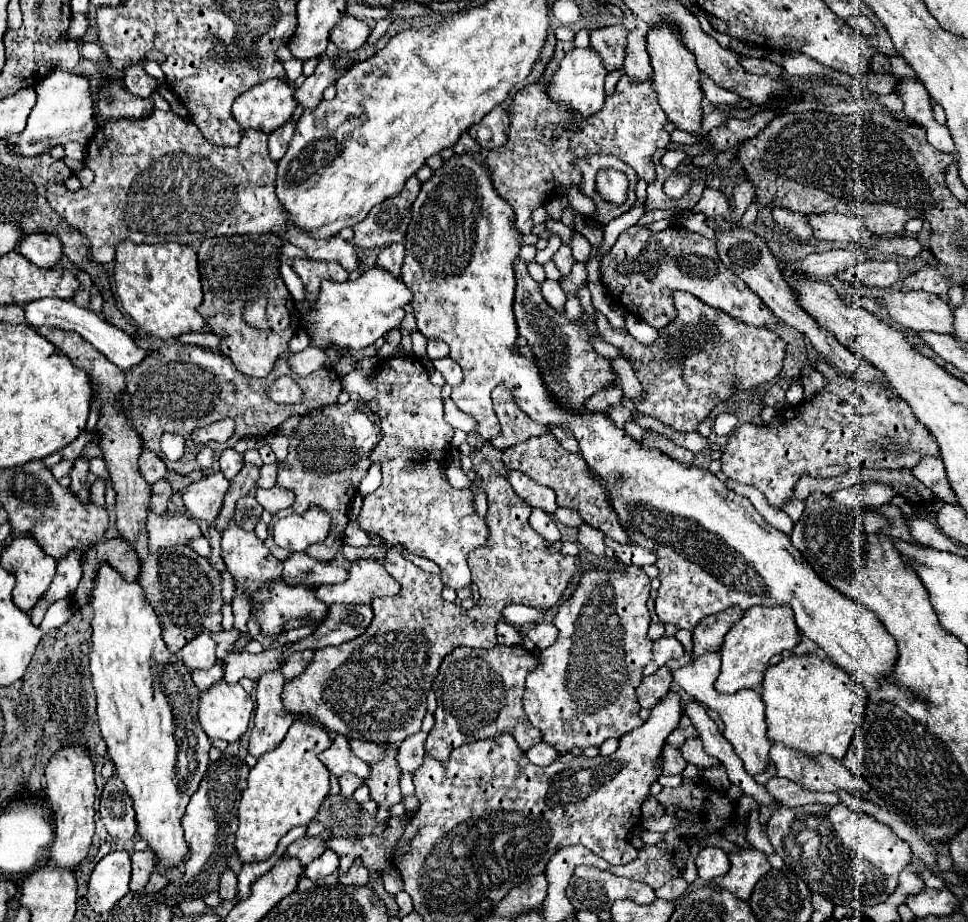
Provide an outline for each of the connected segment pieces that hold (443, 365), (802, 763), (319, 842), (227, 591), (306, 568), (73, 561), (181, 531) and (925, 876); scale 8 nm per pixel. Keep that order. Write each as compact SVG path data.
M451 357L435 359L435 361L431 361L431 363L433 363L433 367L445 377L445 381L447 381L451 387L455 387L457 383L463 381L463 371L461 371L461 367L459 367Z
M773 743L771 751L769 751L769 757L775 763L779 777L787 777L787 779L799 783L801 787L811 789L811 791L833 791L835 793L839 789L847 789L847 791L857 793L857 795L867 795L869 793L869 785L865 781L857 779L857 775L853 775L841 761L837 761L829 755L817 755L817 759L809 759L801 751L789 749L783 743Z
M325 829L321 835L317 837L301 837L297 841L293 841L287 849L287 857L297 857L301 861L301 865L307 865L309 861L313 861L315 857L319 857L327 847L325 843L331 839L331 831Z
M223 571L222 583L221 583L221 595L225 603L231 603L235 594L235 581L231 577L229 571Z
M291 553L283 561L283 579L289 585L325 585L325 583L343 583L347 581L347 569L331 563L321 563L307 553Z
M73 551L73 555L57 561L57 575L55 575L49 591L45 591L45 595L37 601L37 605L31 611L31 623L35 627L41 625L49 605L53 605L59 599L69 599L73 595L73 591L77 589L77 585L81 581L79 559L81 559L81 551Z
M167 511L165 515L147 515L149 551L189 543L195 537L201 537L201 529L193 519L183 513Z
M929 869L919 871L919 877L921 877L921 881L925 883L925 887L929 887L929 889L943 889L943 887L945 887L945 881L943 881L941 877L933 875Z

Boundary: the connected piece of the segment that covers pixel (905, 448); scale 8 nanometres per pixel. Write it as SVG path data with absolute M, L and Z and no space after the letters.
M823 357L813 367L825 377L827 385L809 401L779 409L769 425L745 423L737 427L721 455L721 471L739 483L761 489L773 507L783 507L801 475L835 477L851 469L913 469L925 457L939 457L939 445L927 427L913 415L911 407L889 391L885 381L863 381L853 375L837 373Z

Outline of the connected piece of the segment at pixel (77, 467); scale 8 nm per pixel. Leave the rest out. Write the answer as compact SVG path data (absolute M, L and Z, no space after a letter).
M77 457L75 465L71 469L71 491L77 493L79 499L89 499L89 487L87 487L87 473L89 473L89 465L87 465L87 457Z

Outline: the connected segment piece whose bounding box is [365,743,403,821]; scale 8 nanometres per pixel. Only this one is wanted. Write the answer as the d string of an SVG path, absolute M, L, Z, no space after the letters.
M387 743L383 747L383 757L377 763L369 763L371 775L365 779L365 785L371 789L371 799L379 803L377 821L389 819L389 807L403 801L403 793L399 789L399 775L401 769L397 765L397 749L389 747Z

